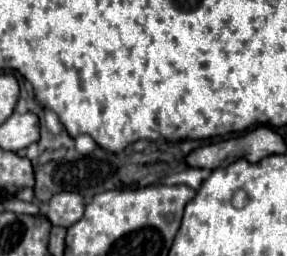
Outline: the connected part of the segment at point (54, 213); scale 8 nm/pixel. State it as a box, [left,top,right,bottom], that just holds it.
[48,191,84,227]

